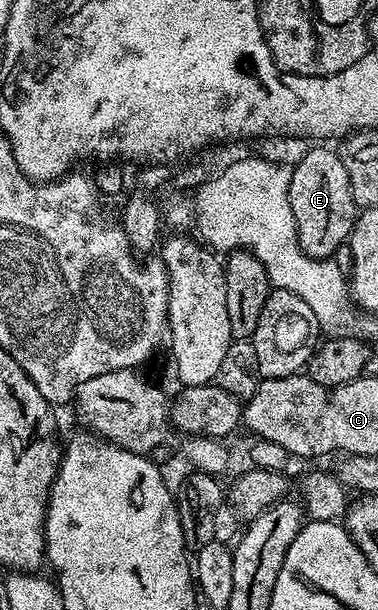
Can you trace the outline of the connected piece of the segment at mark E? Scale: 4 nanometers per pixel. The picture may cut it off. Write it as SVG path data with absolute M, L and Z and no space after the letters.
M312 146L311 151L305 157L302 157L298 164L290 168L289 204L292 205L293 217L296 218L300 245L311 259L330 259L334 257L338 247L350 240L357 214L357 208L353 201L353 189L349 189L349 173L345 173L343 156L338 150L330 151L327 147L330 146Z

